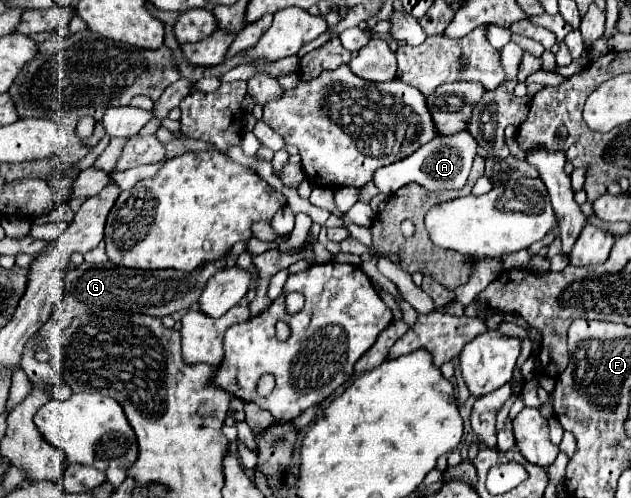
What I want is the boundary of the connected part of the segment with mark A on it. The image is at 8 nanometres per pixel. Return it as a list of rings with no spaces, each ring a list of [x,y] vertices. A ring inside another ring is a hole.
[[[461,131],[457,135],[445,135],[429,141],[427,145],[419,147],[413,155],[391,163],[387,167],[379,167],[373,173],[373,183],[383,195],[393,195],[399,187],[407,183],[419,183],[427,191],[441,191],[441,189],[461,189],[469,177],[473,157],[477,153],[477,141],[469,131]]]

